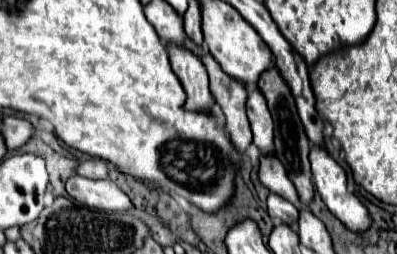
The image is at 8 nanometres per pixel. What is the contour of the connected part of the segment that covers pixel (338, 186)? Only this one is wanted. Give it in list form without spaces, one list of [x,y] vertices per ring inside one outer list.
[[[315,145],[309,153],[313,183],[319,195],[323,197],[329,211],[345,221],[345,225],[353,231],[365,231],[371,225],[367,209],[359,203],[359,199],[347,193],[347,175],[345,171],[329,157],[329,153]]]

